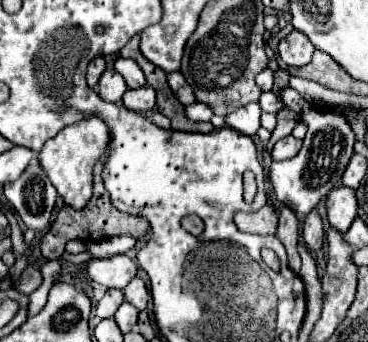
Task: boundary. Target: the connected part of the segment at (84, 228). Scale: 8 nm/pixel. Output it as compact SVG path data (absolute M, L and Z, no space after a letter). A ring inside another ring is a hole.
M98 161L96 167L94 167L94 195L90 199L90 203L84 207L84 209L72 209L70 205L64 205L52 227L44 233L44 237L40 239L40 253L46 257L46 259L56 259L64 253L64 247L70 239L80 239L80 241L104 241L104 239L112 239L112 237L118 237L118 235L132 235L136 239L140 239L146 229L148 229L148 221L144 217L134 217L134 215L128 215L128 213L122 213L118 211L112 203L110 203L110 197L106 193L106 187L102 183L102 169L104 169L104 161Z

